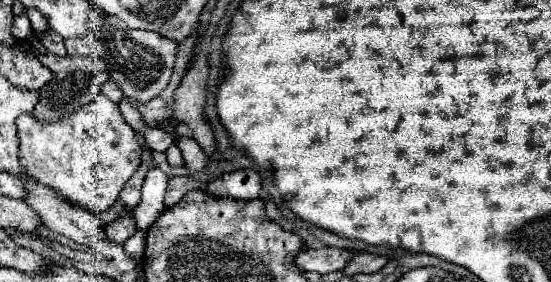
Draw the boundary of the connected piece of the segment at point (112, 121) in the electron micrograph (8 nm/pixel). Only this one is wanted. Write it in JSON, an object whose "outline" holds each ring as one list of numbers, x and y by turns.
{"outline":[[94,98,92,102,72,112,68,118,56,122,40,122,34,114,22,114,16,120,16,128,20,140,18,158,28,175,48,188,54,188,64,202,84,208,96,216,106,212,118,200,122,186,142,164,142,140,136,138,136,132,122,118,118,104,108,98]]}

